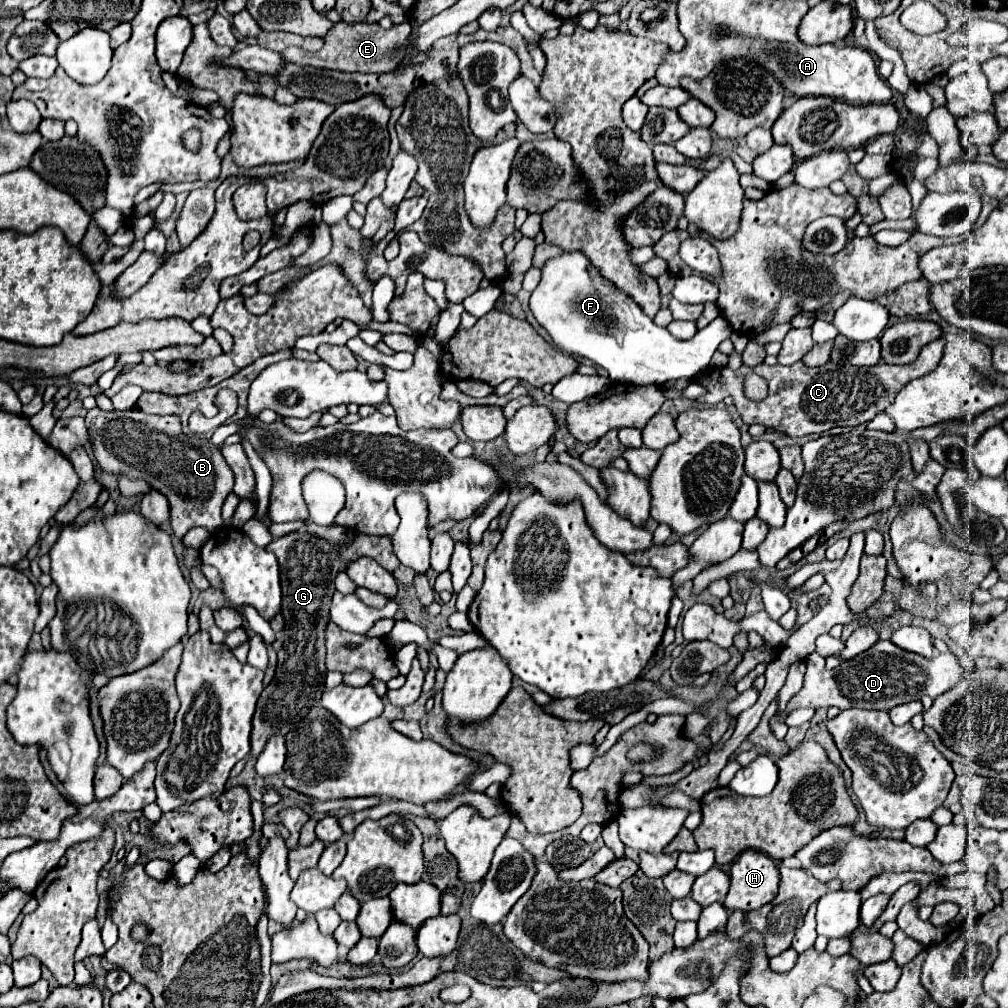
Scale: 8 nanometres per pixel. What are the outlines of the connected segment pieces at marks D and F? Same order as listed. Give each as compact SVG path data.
M878 641L868 651L842 661L836 669L826 671L822 667L822 657L818 653L808 655L808 669L804 677L802 689L788 701L788 711L800 707L830 707L836 705L840 709L860 707L860 709L882 709L890 711L896 705L920 699L924 695L936 699L950 687L954 687L964 677L964 667L954 653L940 653L932 659L920 657L916 653L904 651L886 641Z
M564 251L562 255L552 257L542 265L542 279L530 297L530 311L534 313L536 321L550 333L554 345L564 353L590 359L592 363L604 367L612 381L632 385L664 385L668 379L692 379L700 369L710 365L718 345L732 335L730 323L718 315L710 325L700 329L688 341L672 337L666 327L656 325L648 315L644 315L640 305L630 295L620 291L612 281L600 277L592 267L592 261L578 251Z

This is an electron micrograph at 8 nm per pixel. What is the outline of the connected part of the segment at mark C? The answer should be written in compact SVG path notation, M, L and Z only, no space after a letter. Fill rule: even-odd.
M936 339L922 347L918 359L908 365L888 365L876 363L872 367L836 367L836 363L826 363L822 367L806 367L802 361L790 367L774 365L768 367L766 363L758 367L742 365L740 371L724 369L708 369L706 375L698 377L696 381L702 383L708 393L698 397L700 403L720 403L726 395L736 399L736 409L744 423L760 423L764 427L774 427L790 437L804 437L804 435L820 435L838 425L860 425L874 419L878 413L888 409L894 403L898 391L910 383L912 379L928 375L938 361L942 359L944 339ZM748 373L756 373L768 381L768 397L762 401L752 401L744 395L744 377Z

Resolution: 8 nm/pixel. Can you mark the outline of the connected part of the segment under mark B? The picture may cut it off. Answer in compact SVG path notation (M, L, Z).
M94 407L86 413L86 427L104 471L128 479L144 479L168 497L176 537L182 539L192 527L206 527L210 533L222 527L220 509L234 487L232 469L212 441L184 435L178 415L146 415L136 407L106 413Z

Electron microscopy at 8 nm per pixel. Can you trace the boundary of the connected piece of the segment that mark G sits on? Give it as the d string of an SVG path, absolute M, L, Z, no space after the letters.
M294 531L280 539L272 539L266 545L266 551L272 551L280 563L280 581L282 581L282 615L286 619L282 649L278 651L278 667L276 677L262 691L258 699L258 707L252 719L252 735L250 735L250 757L258 757L264 749L266 741L272 735L288 735L312 707L316 707L324 693L324 677L326 677L326 647L324 647L324 627L330 619L330 599L334 593L334 577L338 571L344 571L346 563L358 559L360 555L376 559L382 567L394 573L400 567L392 551L390 537L370 537L356 535L350 547L336 549L320 537L314 537L306 531Z

